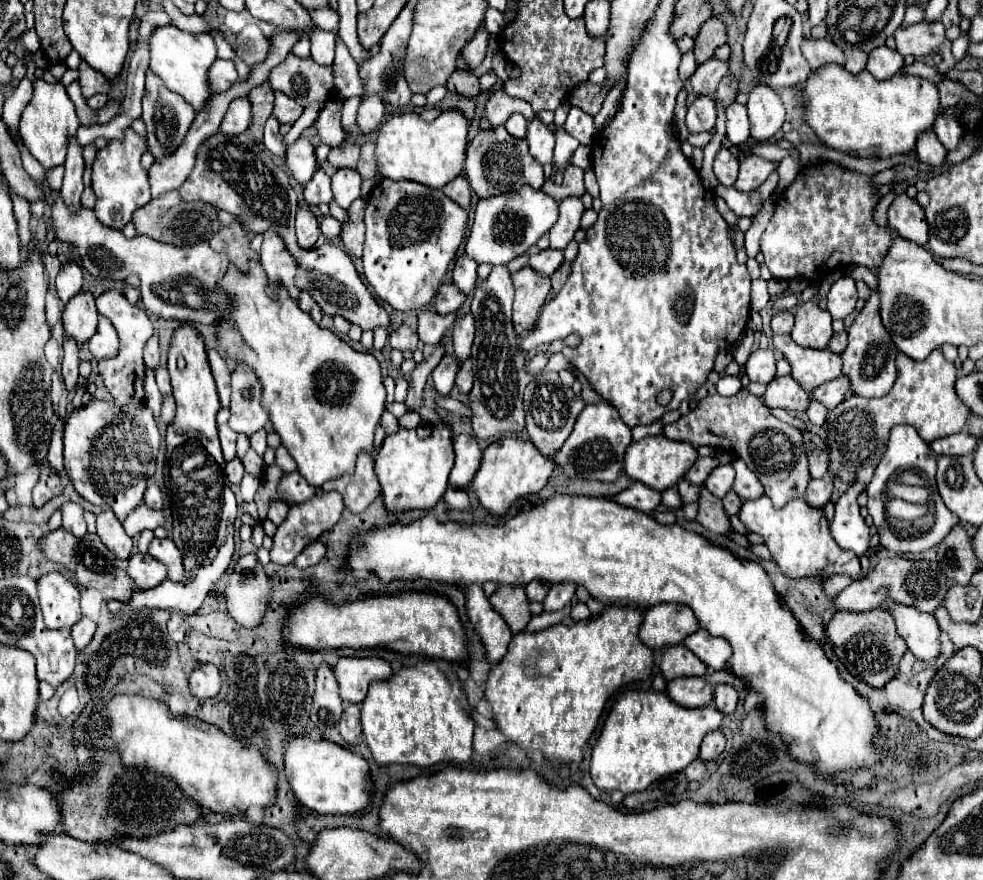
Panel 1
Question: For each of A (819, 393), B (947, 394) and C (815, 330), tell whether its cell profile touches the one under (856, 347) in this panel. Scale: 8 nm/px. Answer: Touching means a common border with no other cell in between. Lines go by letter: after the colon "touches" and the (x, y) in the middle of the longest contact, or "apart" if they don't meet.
A: touches (847, 382)
B: touches (890, 388)
C: apart

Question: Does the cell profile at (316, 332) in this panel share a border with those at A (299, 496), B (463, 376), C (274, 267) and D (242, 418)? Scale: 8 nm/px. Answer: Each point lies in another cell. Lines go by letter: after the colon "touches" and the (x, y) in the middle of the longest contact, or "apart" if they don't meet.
A: touches (306, 479)
B: apart
C: touches (287, 292)
D: touches (260, 381)

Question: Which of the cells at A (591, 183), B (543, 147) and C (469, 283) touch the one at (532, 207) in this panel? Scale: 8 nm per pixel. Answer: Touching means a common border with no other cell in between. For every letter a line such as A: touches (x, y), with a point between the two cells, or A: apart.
A: apart
B: apart
C: touches (472, 257)

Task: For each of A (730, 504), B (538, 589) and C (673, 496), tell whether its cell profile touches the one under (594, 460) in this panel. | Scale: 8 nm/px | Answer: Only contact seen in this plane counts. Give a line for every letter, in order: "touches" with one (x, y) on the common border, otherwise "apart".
A: apart
B: apart
C: apart

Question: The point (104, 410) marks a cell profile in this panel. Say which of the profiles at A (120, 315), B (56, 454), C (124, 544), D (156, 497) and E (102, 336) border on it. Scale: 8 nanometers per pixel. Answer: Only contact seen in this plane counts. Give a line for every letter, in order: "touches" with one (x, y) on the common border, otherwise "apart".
A: touches (127, 405)
B: touches (63, 446)
C: touches (113, 512)
D: touches (145, 490)
E: apart

